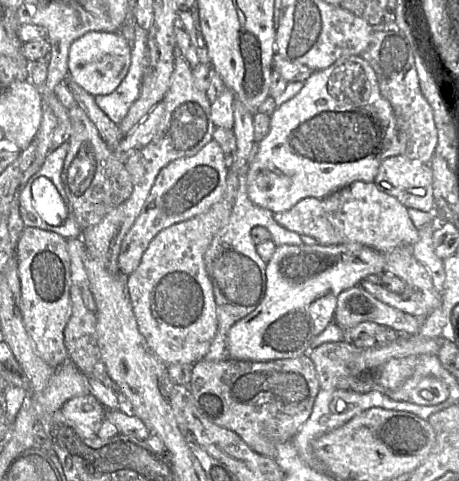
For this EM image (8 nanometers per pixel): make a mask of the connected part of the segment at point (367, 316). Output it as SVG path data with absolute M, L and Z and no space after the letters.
M359 284L342 291L338 295L333 320L343 330L355 327L362 322L374 322L395 330L399 335L417 334L424 321L425 319L402 312L379 301Z

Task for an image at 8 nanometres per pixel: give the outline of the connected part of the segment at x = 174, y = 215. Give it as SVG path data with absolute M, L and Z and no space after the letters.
M211 140L193 156L170 162L159 172L134 224L122 240L118 268L128 277L138 267L150 241L163 229L206 212L225 191L228 168L220 145Z

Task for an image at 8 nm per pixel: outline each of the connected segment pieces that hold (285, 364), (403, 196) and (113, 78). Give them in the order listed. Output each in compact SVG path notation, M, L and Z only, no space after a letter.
M308 354L291 359L252 362L227 358L220 361L201 360L193 365L189 390L194 405L211 423L236 433L253 451L275 458L280 443L292 441L309 418L320 390L315 367Z
M404 155L388 157L381 162L373 183L406 208L434 212L433 177L429 163L417 162Z
M90 31L70 46L68 75L93 96L112 93L125 78L131 63L131 46L118 32Z

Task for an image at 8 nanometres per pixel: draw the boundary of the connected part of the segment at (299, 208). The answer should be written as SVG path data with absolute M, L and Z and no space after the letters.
M304 198L289 210L274 213L274 219L290 231L314 237L321 245L342 244L342 235L332 227L324 213L322 199Z

